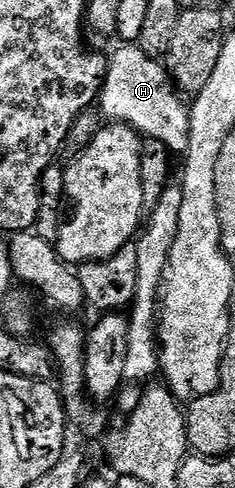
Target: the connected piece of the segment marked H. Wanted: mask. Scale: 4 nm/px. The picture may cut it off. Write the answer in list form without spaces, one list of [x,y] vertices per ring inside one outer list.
[[[128,42],[110,56],[108,70],[104,76],[104,85],[100,88],[98,97],[98,108],[105,117],[109,116],[109,121],[117,124],[127,124],[133,132],[141,137],[156,140],[157,145],[171,150],[176,154],[183,153],[188,147],[188,135],[190,134],[190,118],[188,117],[190,108],[187,103],[183,104],[181,93],[173,84],[173,79],[169,69],[155,56],[147,56],[143,50],[135,43]]]

